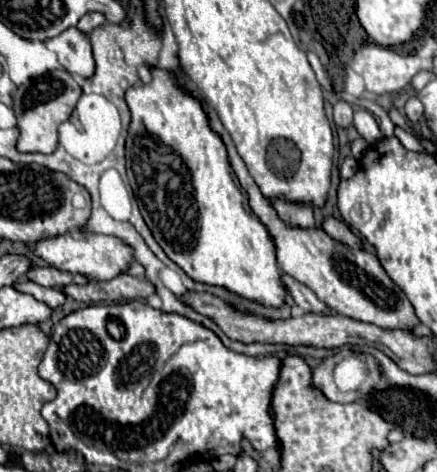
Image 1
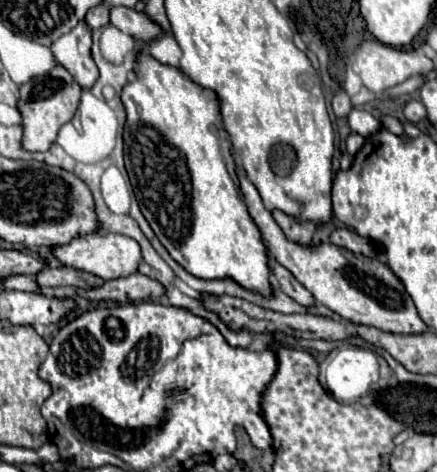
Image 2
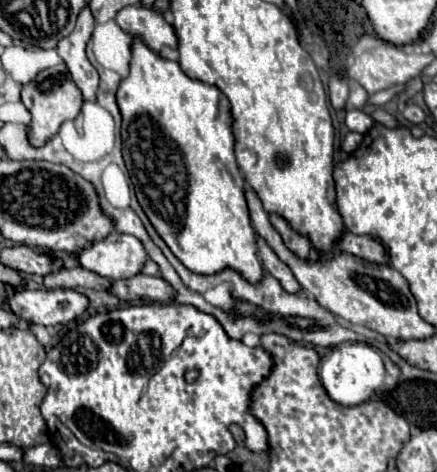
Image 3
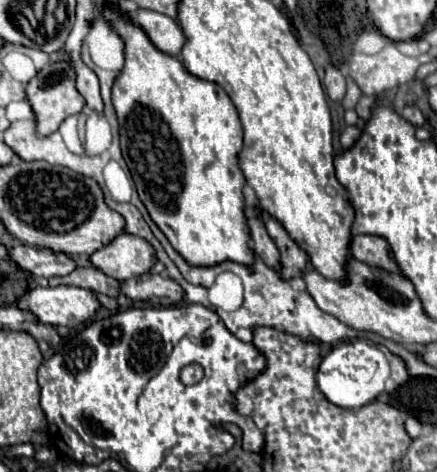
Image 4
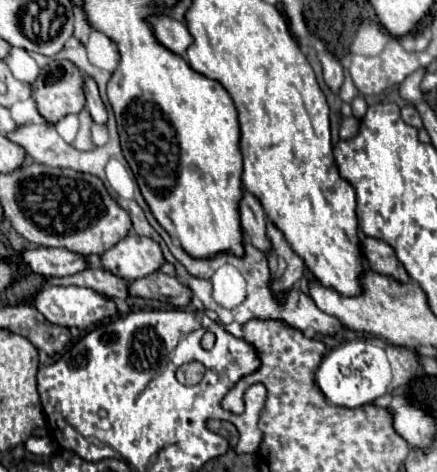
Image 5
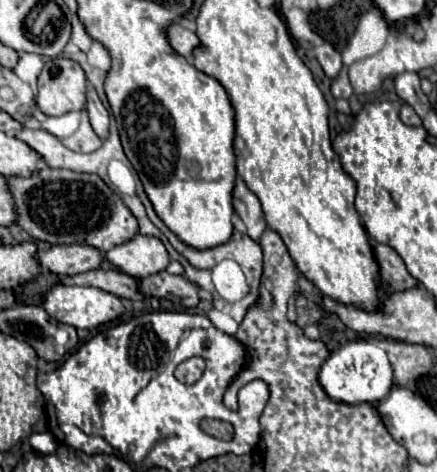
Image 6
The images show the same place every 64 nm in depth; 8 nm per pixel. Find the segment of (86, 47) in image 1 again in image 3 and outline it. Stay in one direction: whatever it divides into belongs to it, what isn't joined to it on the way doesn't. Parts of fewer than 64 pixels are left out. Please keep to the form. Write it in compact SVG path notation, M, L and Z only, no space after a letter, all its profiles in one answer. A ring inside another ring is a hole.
M84 6L78 14L78 22L72 34L60 40L56 48L56 52L64 58L72 74L72 80L80 88L84 100L88 102L96 100L96 90L98 90L98 72L86 58L86 44L92 36L92 30L94 30L94 16L90 12L90 6Z

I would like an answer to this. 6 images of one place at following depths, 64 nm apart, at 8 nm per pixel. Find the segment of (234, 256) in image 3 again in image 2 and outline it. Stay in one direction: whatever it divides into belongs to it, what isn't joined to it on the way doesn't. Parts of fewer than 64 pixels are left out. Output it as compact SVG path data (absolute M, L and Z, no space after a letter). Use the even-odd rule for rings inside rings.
M140 52L136 58L136 78L122 88L120 100L126 108L124 162L140 210L170 256L190 274L204 280L232 276L238 284L254 292L270 292L270 268L266 244L250 218L236 178L228 170L234 166L230 142L222 126L218 96L186 78L178 68L168 66Z

